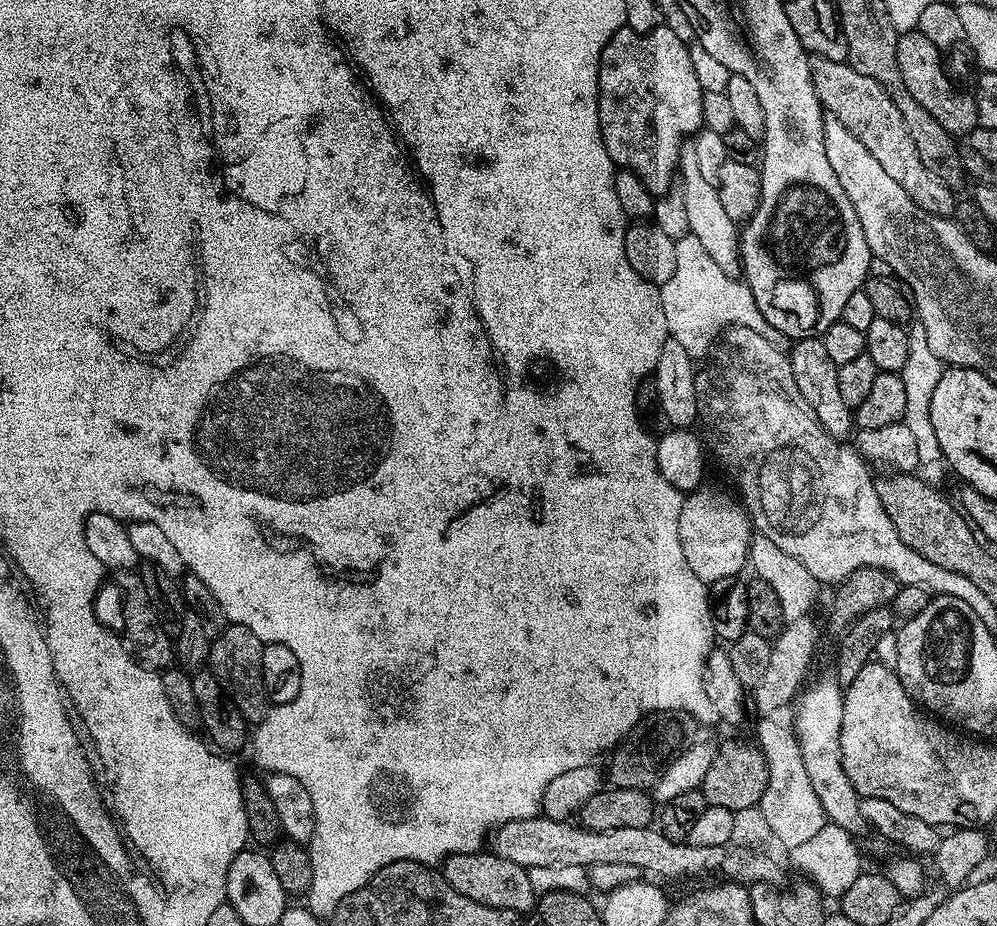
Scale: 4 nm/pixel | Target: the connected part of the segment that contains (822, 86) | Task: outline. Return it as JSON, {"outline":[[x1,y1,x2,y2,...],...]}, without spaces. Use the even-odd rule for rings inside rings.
{"outline":[[812,56,809,59,810,78,814,82,814,90,820,99,820,107,827,115,838,118,874,158,878,158,882,170,910,194,910,198,922,210,935,216,955,217,957,193,946,186,918,158,918,150,914,150,914,141,910,139,910,130,906,130,906,122,902,122,902,110,894,106,890,94,878,86,874,78,866,78,866,74,858,74,846,62,830,62,830,58]]}

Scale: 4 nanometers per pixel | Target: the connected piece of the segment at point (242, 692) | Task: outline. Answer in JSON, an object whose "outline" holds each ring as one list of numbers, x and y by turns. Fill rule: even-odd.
{"outline":[[229,623,214,637,208,650,207,667,214,674,214,678,218,678,234,706,238,706,244,719,249,722,259,722,270,707,262,678,263,649,264,645,260,643,258,637,250,634,250,630,246,630,246,626]]}

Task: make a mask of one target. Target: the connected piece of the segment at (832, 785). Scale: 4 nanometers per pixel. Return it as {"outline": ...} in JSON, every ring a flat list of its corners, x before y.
{"outline":[[833,677,820,678,812,686,803,687,794,700,793,731,796,735,799,750,812,788,818,795,827,819,851,834,865,829,864,819,860,814,860,797,846,777,841,762,841,726,842,706,844,705,843,689]]}

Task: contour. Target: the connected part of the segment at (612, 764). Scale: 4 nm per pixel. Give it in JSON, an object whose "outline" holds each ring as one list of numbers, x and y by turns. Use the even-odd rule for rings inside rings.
{"outline":[[670,712,667,715,652,716,648,723,634,726,611,753,608,772,606,768,607,783,613,788,651,789,667,765,689,747,688,727,693,727,693,724,692,717]]}

